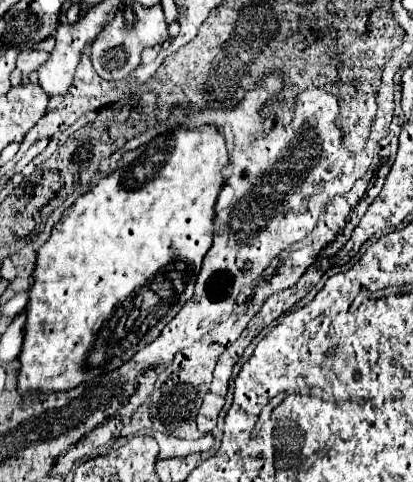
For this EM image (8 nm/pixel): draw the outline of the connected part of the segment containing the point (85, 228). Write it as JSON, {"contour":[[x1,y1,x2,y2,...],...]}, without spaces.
{"contour":[[203,125,197,129,189,127,175,127,169,129,149,143,123,153,119,159,117,169,103,177,91,191,87,191,83,197,79,197,61,217,61,221,53,227,49,241,39,249,37,255,37,265,35,265,35,275,33,275,33,285,29,293,29,303,27,303,27,325,25,325,25,343,21,349,21,369,19,369,19,391,27,389,37,389,37,391,67,391,83,381,95,379,101,373,113,371,121,367,125,361,129,361,137,351,153,343,159,335,161,329,181,311,181,307,193,297,193,285,197,281,201,263,205,253,211,247,213,241,213,231,215,231,215,203,217,197,223,189,223,169,229,163,229,151,227,151,227,139,225,135,215,127,215,125]]}

